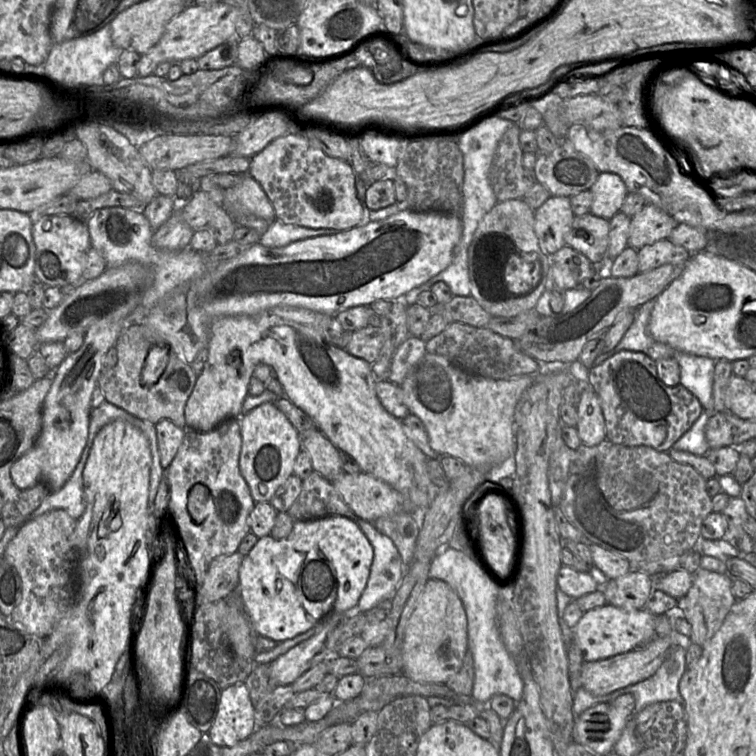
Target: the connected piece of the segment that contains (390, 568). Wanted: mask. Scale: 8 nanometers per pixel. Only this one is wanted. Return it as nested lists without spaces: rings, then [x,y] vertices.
[[[357,519],[357,525],[370,541],[374,557],[367,586],[352,614],[362,614],[391,597],[399,587],[407,567],[394,542],[372,522]]]

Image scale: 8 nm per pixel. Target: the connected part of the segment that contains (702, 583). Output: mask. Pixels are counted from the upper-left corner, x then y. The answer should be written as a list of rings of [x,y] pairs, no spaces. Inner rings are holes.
[[[701,567],[694,573],[691,588],[677,603],[677,613],[691,625],[690,642],[703,647],[719,630],[731,607],[736,602],[732,593],[732,581],[733,579],[726,573],[717,573]]]

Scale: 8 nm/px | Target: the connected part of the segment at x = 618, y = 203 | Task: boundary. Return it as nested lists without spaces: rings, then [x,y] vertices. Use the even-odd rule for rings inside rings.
[[[611,172],[599,173],[590,191],[593,194],[590,213],[606,220],[610,220],[620,211],[628,194],[621,177]]]

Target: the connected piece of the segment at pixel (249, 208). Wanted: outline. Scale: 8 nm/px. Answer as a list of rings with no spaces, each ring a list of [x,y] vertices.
[[[248,173],[243,174],[236,186],[225,189],[223,207],[231,216],[253,214],[270,222],[276,219],[274,207],[265,191]]]

